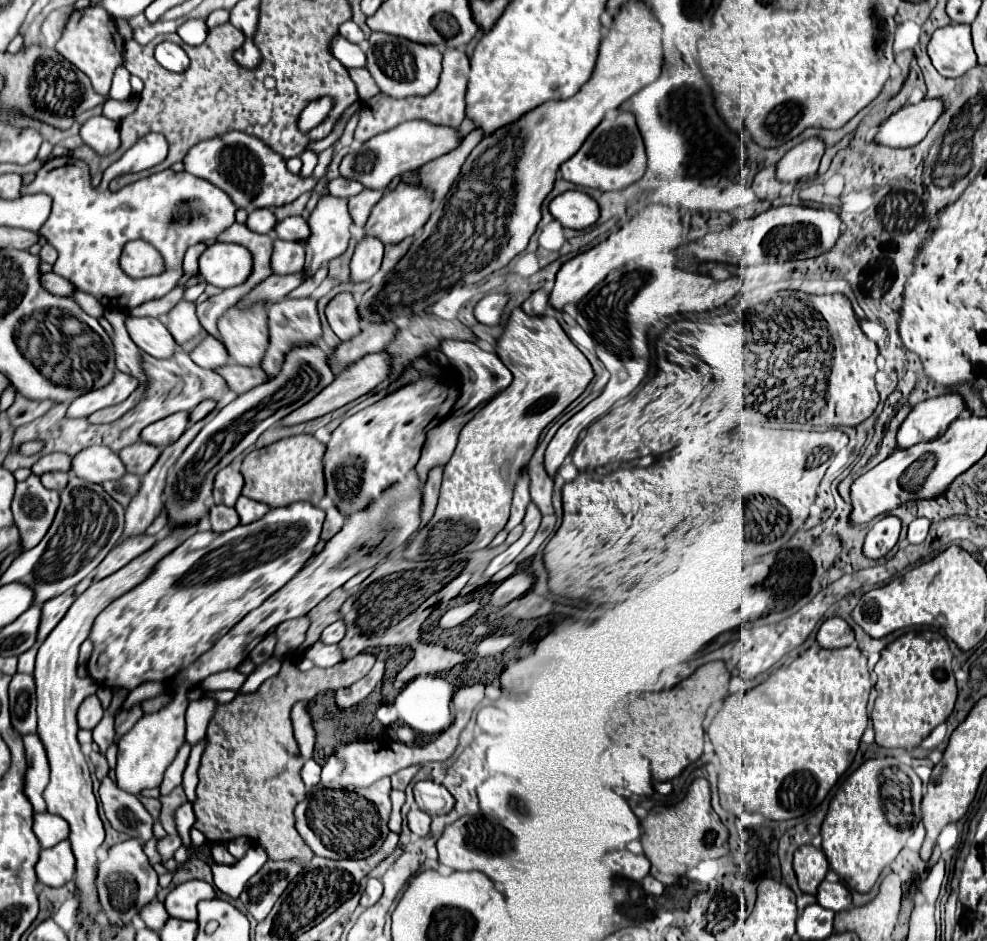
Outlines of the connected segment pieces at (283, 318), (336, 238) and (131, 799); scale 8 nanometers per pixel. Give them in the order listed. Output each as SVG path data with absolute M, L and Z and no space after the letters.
M301 298L301 300L281 300L269 308L269 348L265 354L265 362L261 368L265 368L267 374L277 376L281 372L281 366L287 358L287 354L293 348L299 346L313 346L323 336L321 322L317 316L317 302L313 298Z
M323 196L307 222L313 230L313 238L305 242L305 280L311 278L321 268L321 264L327 264L331 258L345 252L351 238L347 200Z
M106 776L100 782L99 798L103 804L103 812L115 830L141 842L153 838L153 818L137 796L117 788L111 778Z

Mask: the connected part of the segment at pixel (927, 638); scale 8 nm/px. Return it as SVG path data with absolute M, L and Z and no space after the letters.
M911 630L881 652L881 660L875 666L877 700L871 712L875 742L879 746L915 748L935 726L945 722L957 698L951 658L947 640L935 630Z

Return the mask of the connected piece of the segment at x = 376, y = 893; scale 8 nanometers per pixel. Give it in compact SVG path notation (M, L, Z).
M369 878L367 880L367 886L365 886L365 892L361 896L361 906L373 906L383 894L383 884L377 880L377 878Z

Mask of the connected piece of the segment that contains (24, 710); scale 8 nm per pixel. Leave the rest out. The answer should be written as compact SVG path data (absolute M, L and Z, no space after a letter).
M13 674L9 684L11 700L11 722L25 736L37 728L37 696L35 696L35 678L31 674Z

